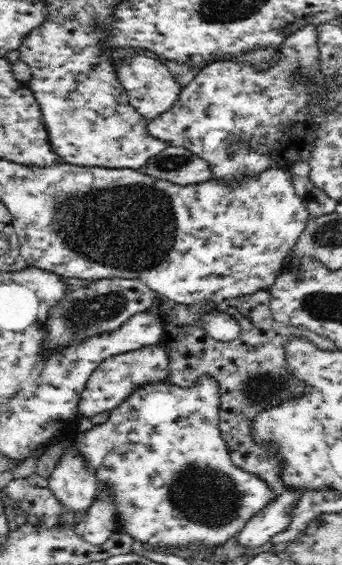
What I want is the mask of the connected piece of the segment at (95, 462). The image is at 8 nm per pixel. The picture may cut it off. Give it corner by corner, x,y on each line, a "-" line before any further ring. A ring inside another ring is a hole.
209,374
198,377
196,382
188,387
175,385
167,382
167,380
151,382
136,387
115,409
110,410
109,417
105,423
96,425
89,431
78,432
74,436
78,452
82,454
86,464
94,470
100,487
108,489
108,492
111,492
110,495
114,498
117,510
115,517
116,523
118,523
116,526
125,528
125,532
129,532
129,536
133,536
134,541
138,541
140,544
149,543
153,545
153,549
156,549
156,547
171,547
171,545
191,544
205,546
206,548
209,545
218,546
229,539
233,539
235,533
237,531
240,532
253,515
265,509
271,501
275,501
277,494
269,488
265,481
260,477
241,470
241,468
237,468
233,464
233,460
229,456
229,450
227,450
227,444
225,444
220,433
220,401
221,392
219,392
217,380
213,376
209,376

